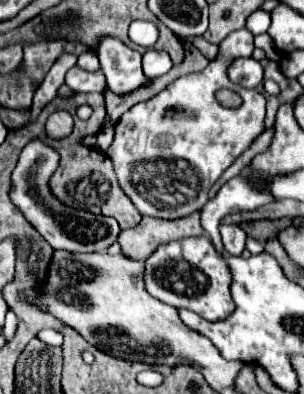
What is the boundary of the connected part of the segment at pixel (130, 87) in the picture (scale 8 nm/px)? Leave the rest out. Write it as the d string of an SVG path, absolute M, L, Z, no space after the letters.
M106 35L106 39L100 39L96 53L112 91L126 95L142 87L142 83L146 81L140 65L142 55L124 45L120 39Z

